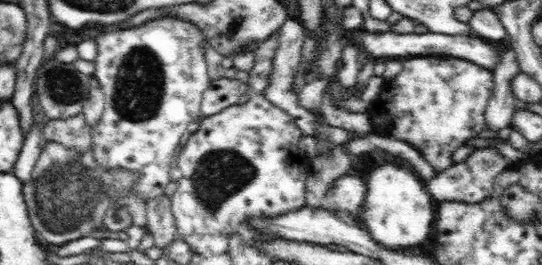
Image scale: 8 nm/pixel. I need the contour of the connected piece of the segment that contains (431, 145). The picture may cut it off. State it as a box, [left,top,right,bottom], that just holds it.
[369,55,493,174]

